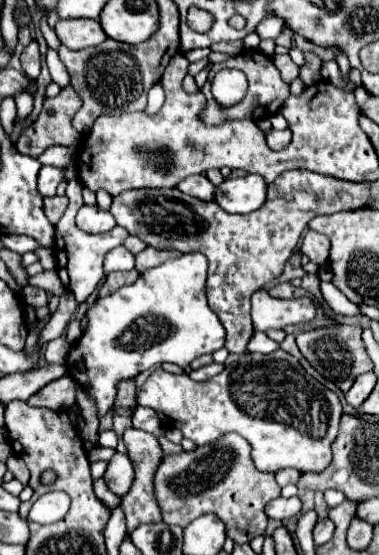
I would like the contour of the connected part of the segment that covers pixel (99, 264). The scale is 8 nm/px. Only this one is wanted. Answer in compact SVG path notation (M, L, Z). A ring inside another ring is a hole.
M75 179L75 181L69 181L69 207L65 209L63 217L55 223L55 257L57 257L57 275L61 277L63 287L67 291L71 291L77 301L83 303L95 291L101 277L105 277L105 273L103 273L105 253L109 253L113 247L121 245L129 233L123 227L115 227L115 229L111 229L107 233L99 233L99 235L81 231L75 225L75 215L77 215L79 207L81 207L81 183Z

